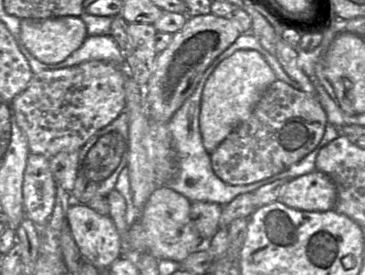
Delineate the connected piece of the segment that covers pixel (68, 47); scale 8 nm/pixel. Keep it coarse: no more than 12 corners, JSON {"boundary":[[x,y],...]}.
{"boundary":[[77,16],[21,19],[29,52],[62,62],[88,37]]}

